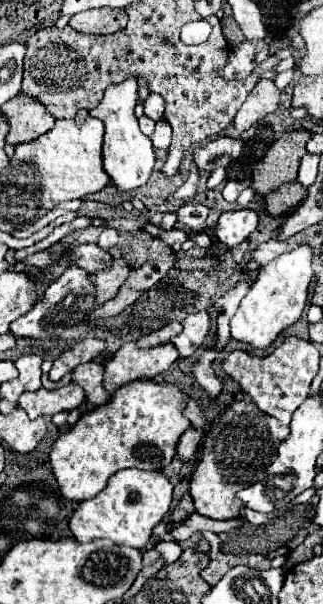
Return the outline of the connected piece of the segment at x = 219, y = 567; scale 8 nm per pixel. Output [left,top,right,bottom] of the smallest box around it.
[202,532,240,586]

